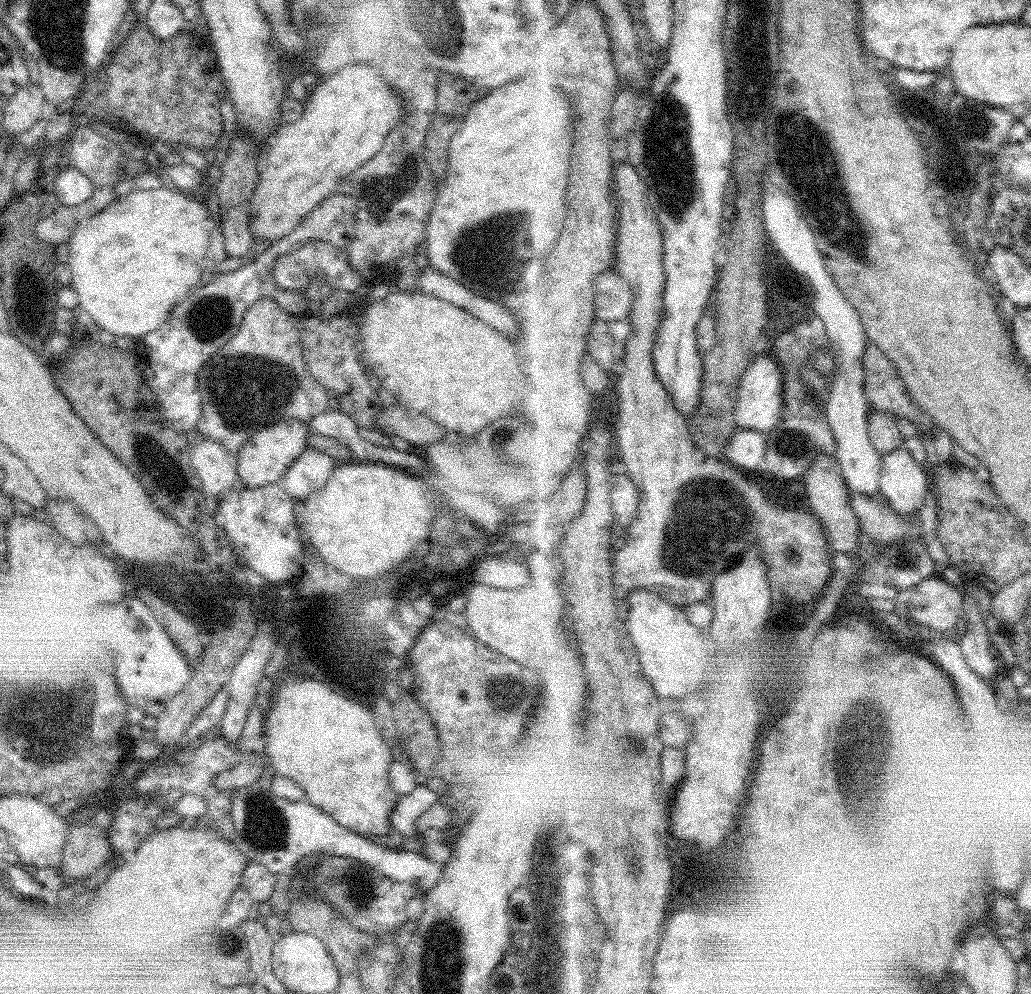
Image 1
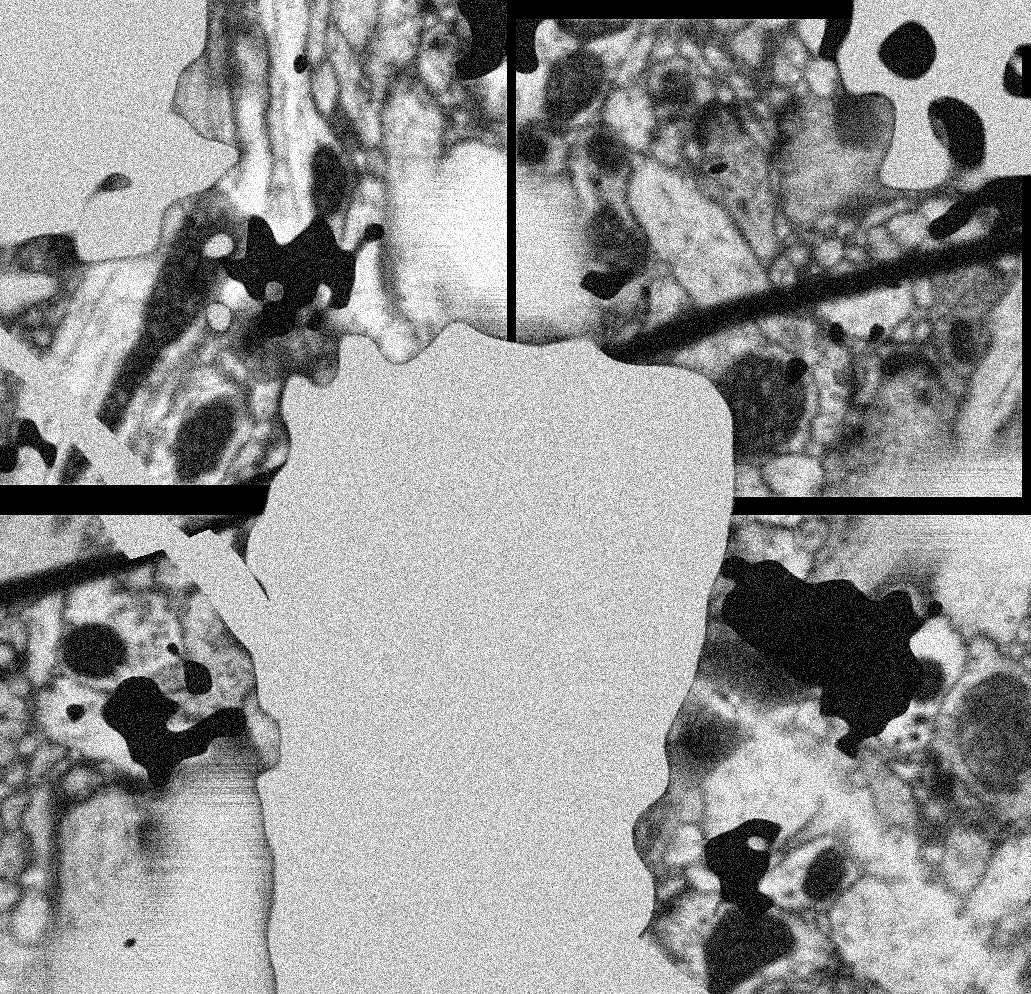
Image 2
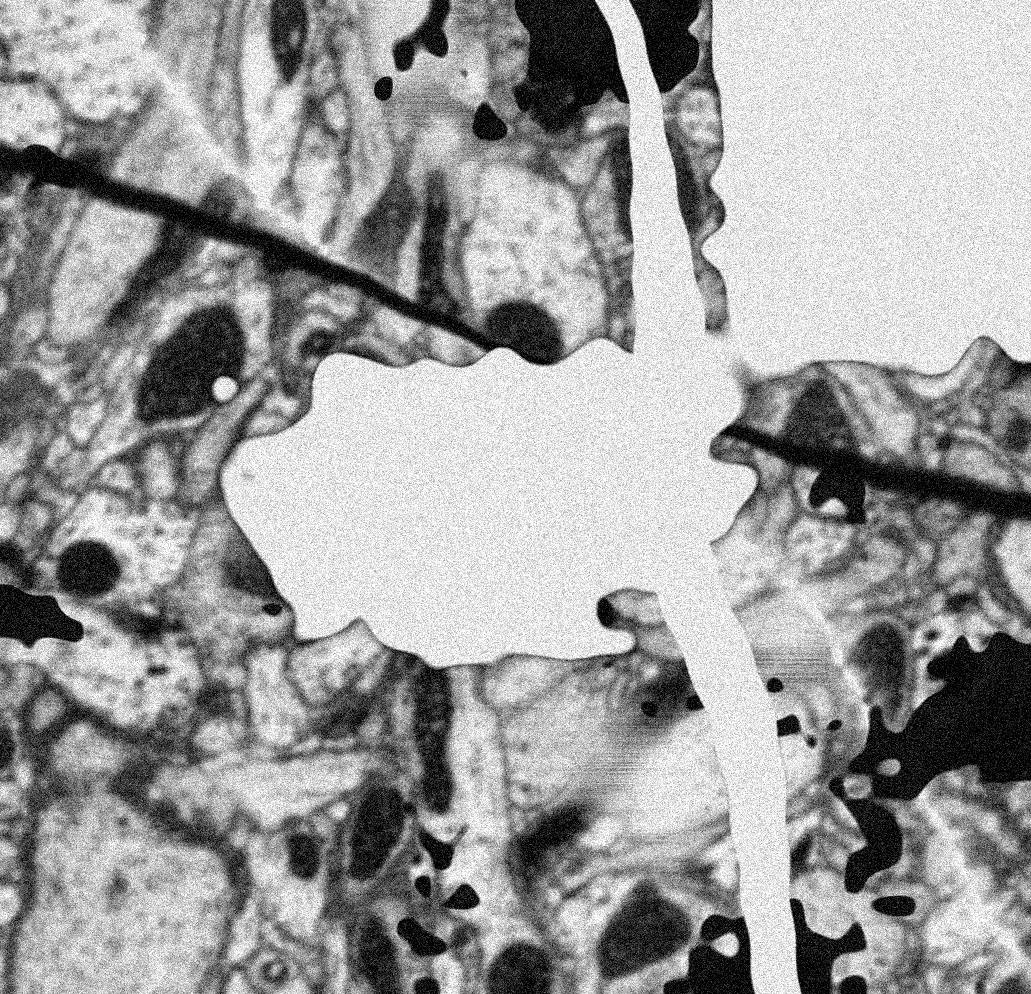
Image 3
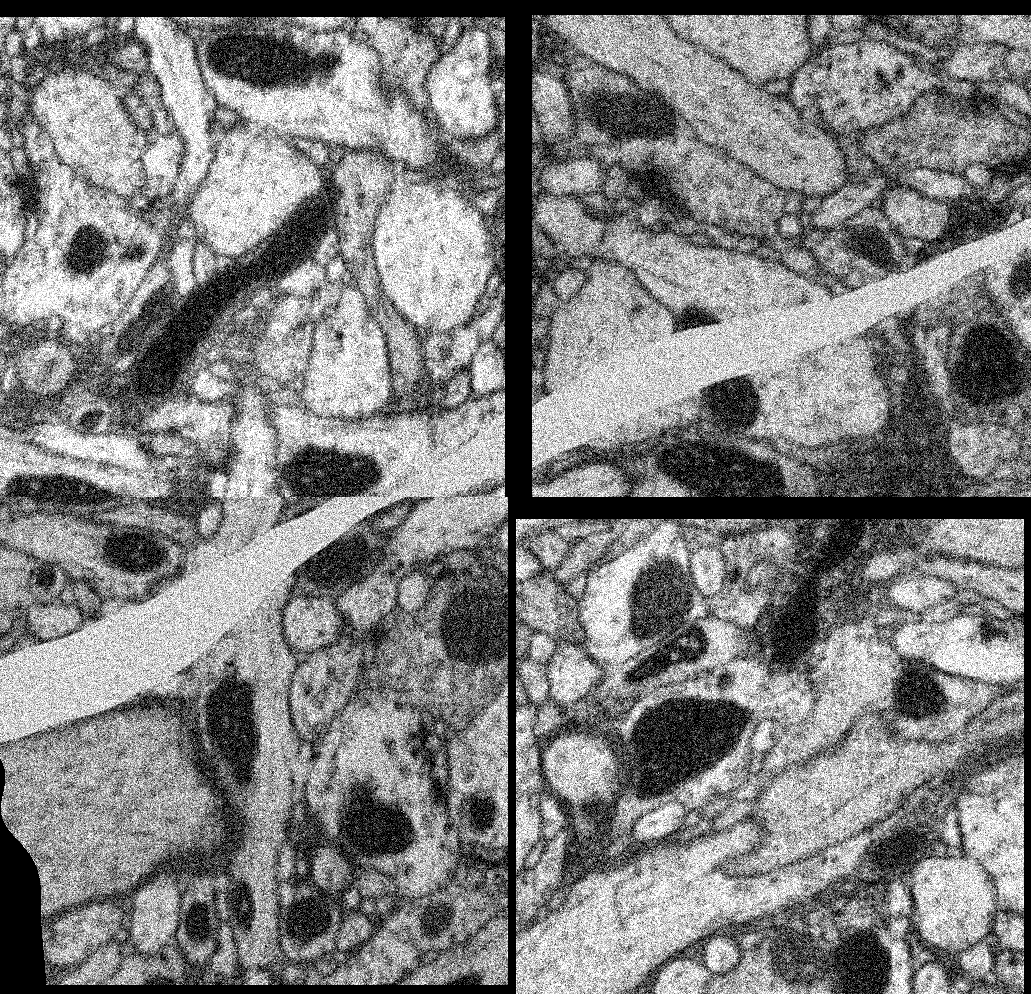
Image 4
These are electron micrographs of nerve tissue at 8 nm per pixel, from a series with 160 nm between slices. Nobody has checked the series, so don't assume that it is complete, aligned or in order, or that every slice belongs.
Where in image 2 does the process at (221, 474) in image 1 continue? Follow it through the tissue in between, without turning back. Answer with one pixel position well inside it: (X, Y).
(794, 480)

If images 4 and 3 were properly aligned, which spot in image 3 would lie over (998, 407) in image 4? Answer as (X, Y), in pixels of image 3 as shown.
(511, 72)

